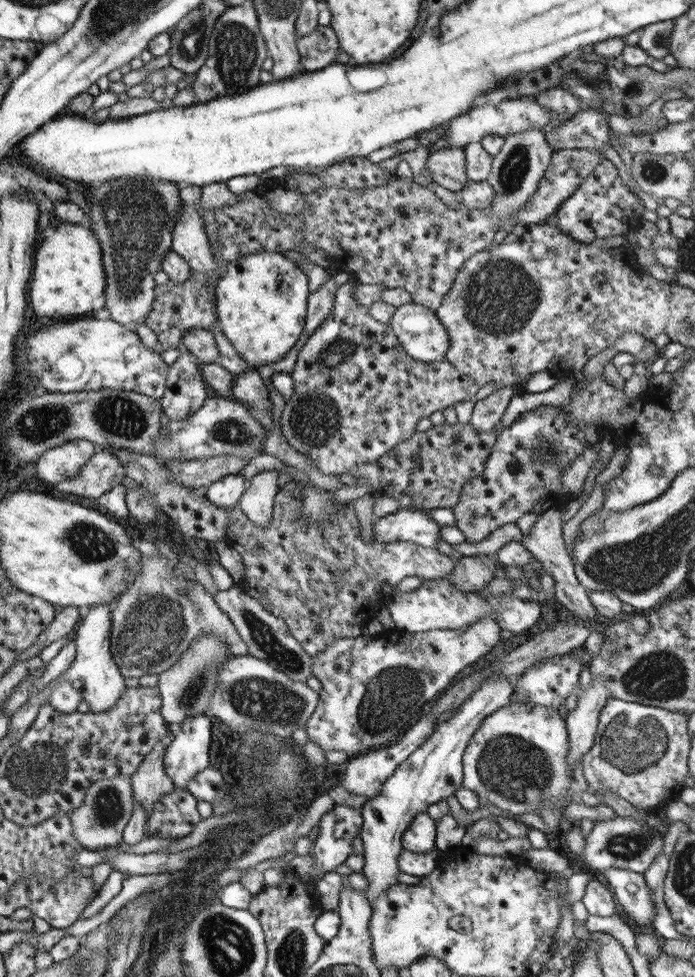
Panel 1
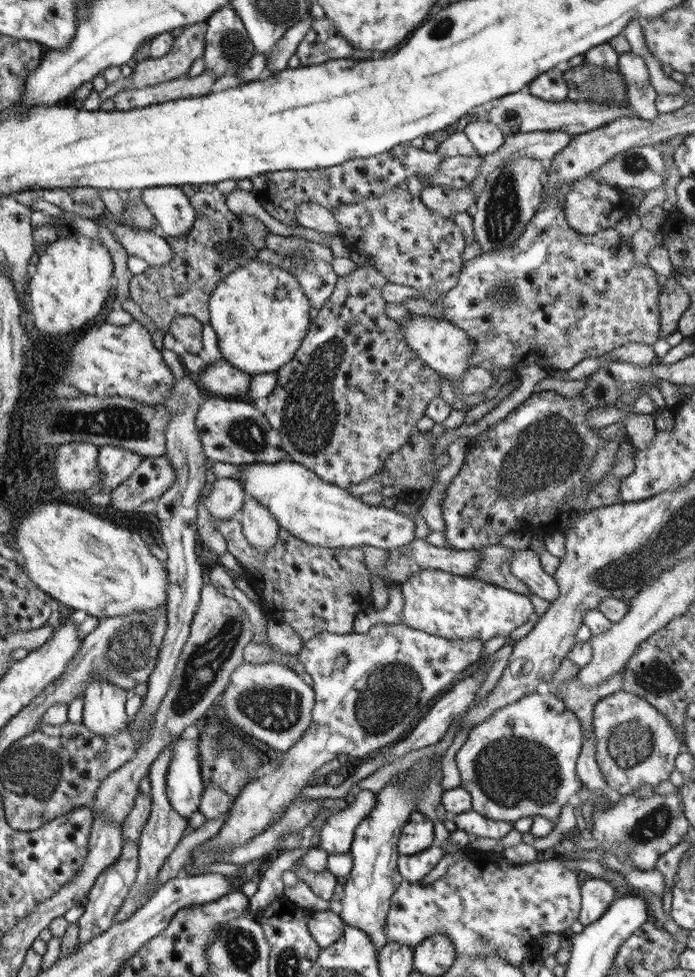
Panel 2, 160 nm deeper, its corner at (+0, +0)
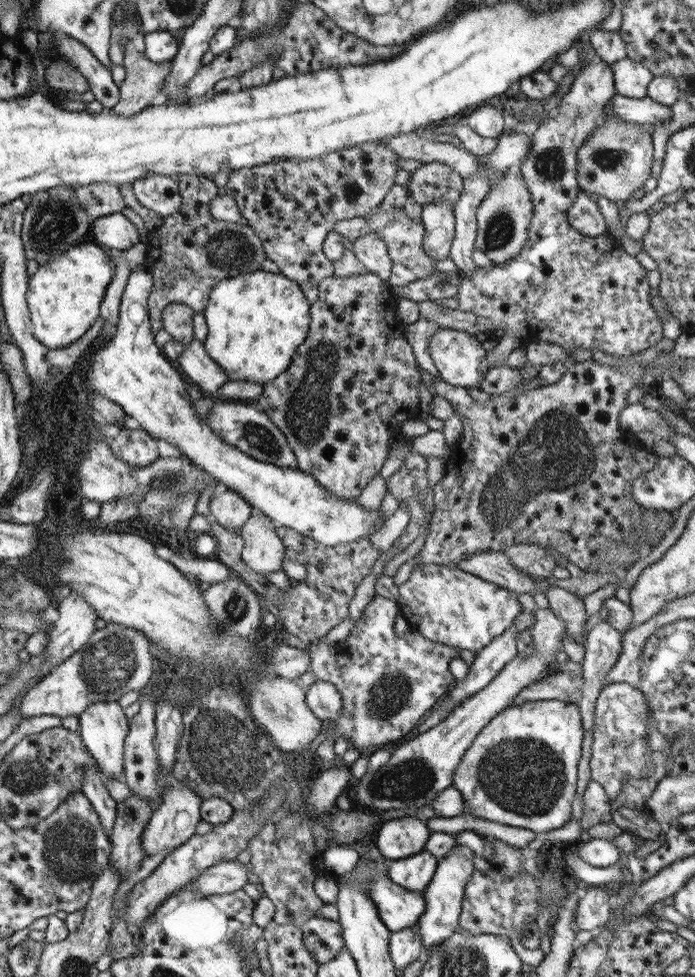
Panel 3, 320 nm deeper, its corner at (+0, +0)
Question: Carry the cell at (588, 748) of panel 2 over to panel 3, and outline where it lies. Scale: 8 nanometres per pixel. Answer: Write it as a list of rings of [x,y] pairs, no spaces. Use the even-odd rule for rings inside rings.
[[[601,620],[584,636],[584,655],[581,660],[582,693],[577,700],[582,730],[591,730],[594,700],[608,670],[615,664],[621,650],[617,630]]]

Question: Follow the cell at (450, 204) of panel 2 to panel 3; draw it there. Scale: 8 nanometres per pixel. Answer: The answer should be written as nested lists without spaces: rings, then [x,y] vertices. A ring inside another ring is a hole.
[[[432,202],[421,209],[423,236],[421,249],[434,260],[449,257],[454,235],[454,211],[448,202]]]

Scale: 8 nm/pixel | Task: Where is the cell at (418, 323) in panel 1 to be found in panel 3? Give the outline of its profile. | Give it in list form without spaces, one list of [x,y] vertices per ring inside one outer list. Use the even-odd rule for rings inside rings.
[[[439,327],[429,339],[428,351],[442,380],[451,386],[460,387],[462,391],[470,386],[478,386],[489,369],[487,353],[481,343],[463,331]]]

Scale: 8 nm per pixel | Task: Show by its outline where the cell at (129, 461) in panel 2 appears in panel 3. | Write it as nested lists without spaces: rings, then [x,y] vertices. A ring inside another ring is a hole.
[[[121,429],[108,443],[108,448],[115,458],[133,468],[143,468],[158,458],[156,439],[143,429]]]

